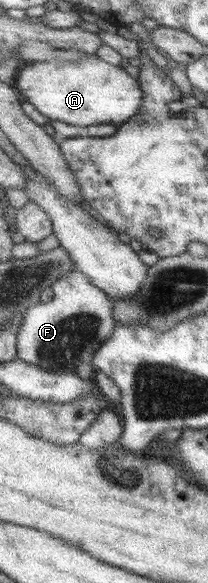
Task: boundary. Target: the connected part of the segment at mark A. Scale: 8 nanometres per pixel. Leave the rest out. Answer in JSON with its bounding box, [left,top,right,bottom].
[18,54,144,128]

